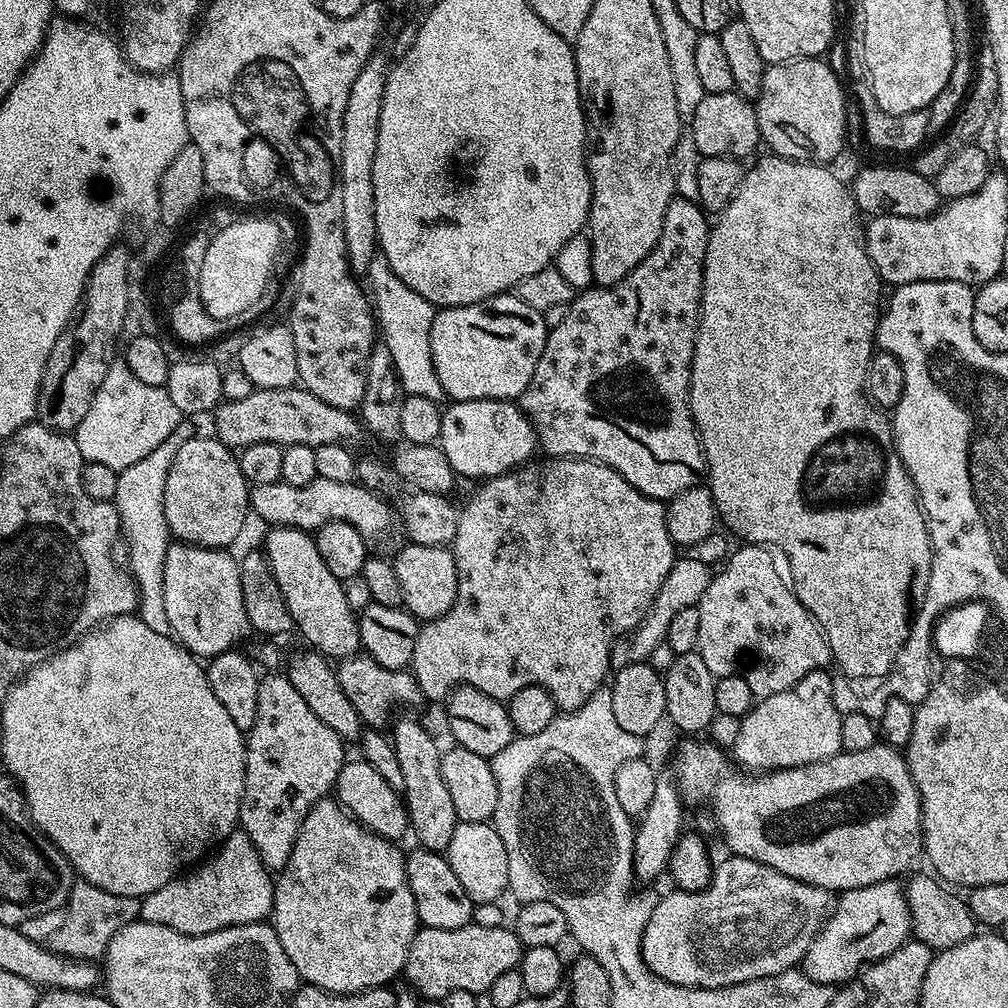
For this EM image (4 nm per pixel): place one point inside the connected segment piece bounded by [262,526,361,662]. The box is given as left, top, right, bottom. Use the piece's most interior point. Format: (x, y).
(316, 600)

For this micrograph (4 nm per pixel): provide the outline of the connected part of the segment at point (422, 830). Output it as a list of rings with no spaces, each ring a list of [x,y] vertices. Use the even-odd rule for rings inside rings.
[[[400,720],[394,724],[391,725],[390,739],[398,754],[398,766],[404,775],[402,799],[408,810],[411,835],[416,835],[415,843],[419,847],[443,853],[450,846],[450,838],[454,838],[458,821],[450,790],[446,790],[446,781],[442,778],[442,748],[436,745],[435,738],[418,721]]]

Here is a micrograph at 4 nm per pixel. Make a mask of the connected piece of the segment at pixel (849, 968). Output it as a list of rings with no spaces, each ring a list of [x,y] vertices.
[[[899,879],[884,880],[880,884],[871,884],[855,888],[849,892],[839,893],[832,913],[829,914],[820,933],[814,938],[810,950],[802,961],[802,970],[814,982],[822,982],[829,986],[843,986],[862,969],[873,964],[876,960],[894,954],[903,944],[908,943],[912,936],[912,909],[904,896],[904,890]]]

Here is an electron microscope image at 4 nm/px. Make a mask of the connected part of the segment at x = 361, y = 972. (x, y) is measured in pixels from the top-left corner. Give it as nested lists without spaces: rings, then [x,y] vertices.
[[[335,798],[318,801],[306,814],[294,850],[290,850],[286,866],[275,877],[270,917],[286,958],[294,962],[294,970],[305,985],[351,994],[391,985],[391,980],[403,973],[418,921],[414,894],[410,894],[406,878],[406,856],[396,848],[393,841],[362,827]]]

